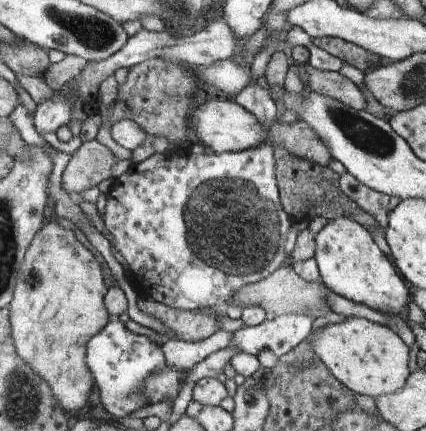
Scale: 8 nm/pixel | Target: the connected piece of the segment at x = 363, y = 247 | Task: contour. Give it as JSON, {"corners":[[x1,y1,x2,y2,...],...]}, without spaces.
{"corners":[[342,216,332,219,317,234,316,258,323,281,334,293,382,313,398,314,402,319,407,317,408,290,404,280,398,276,392,262,374,244,368,230,364,230,364,226,352,218]]}

